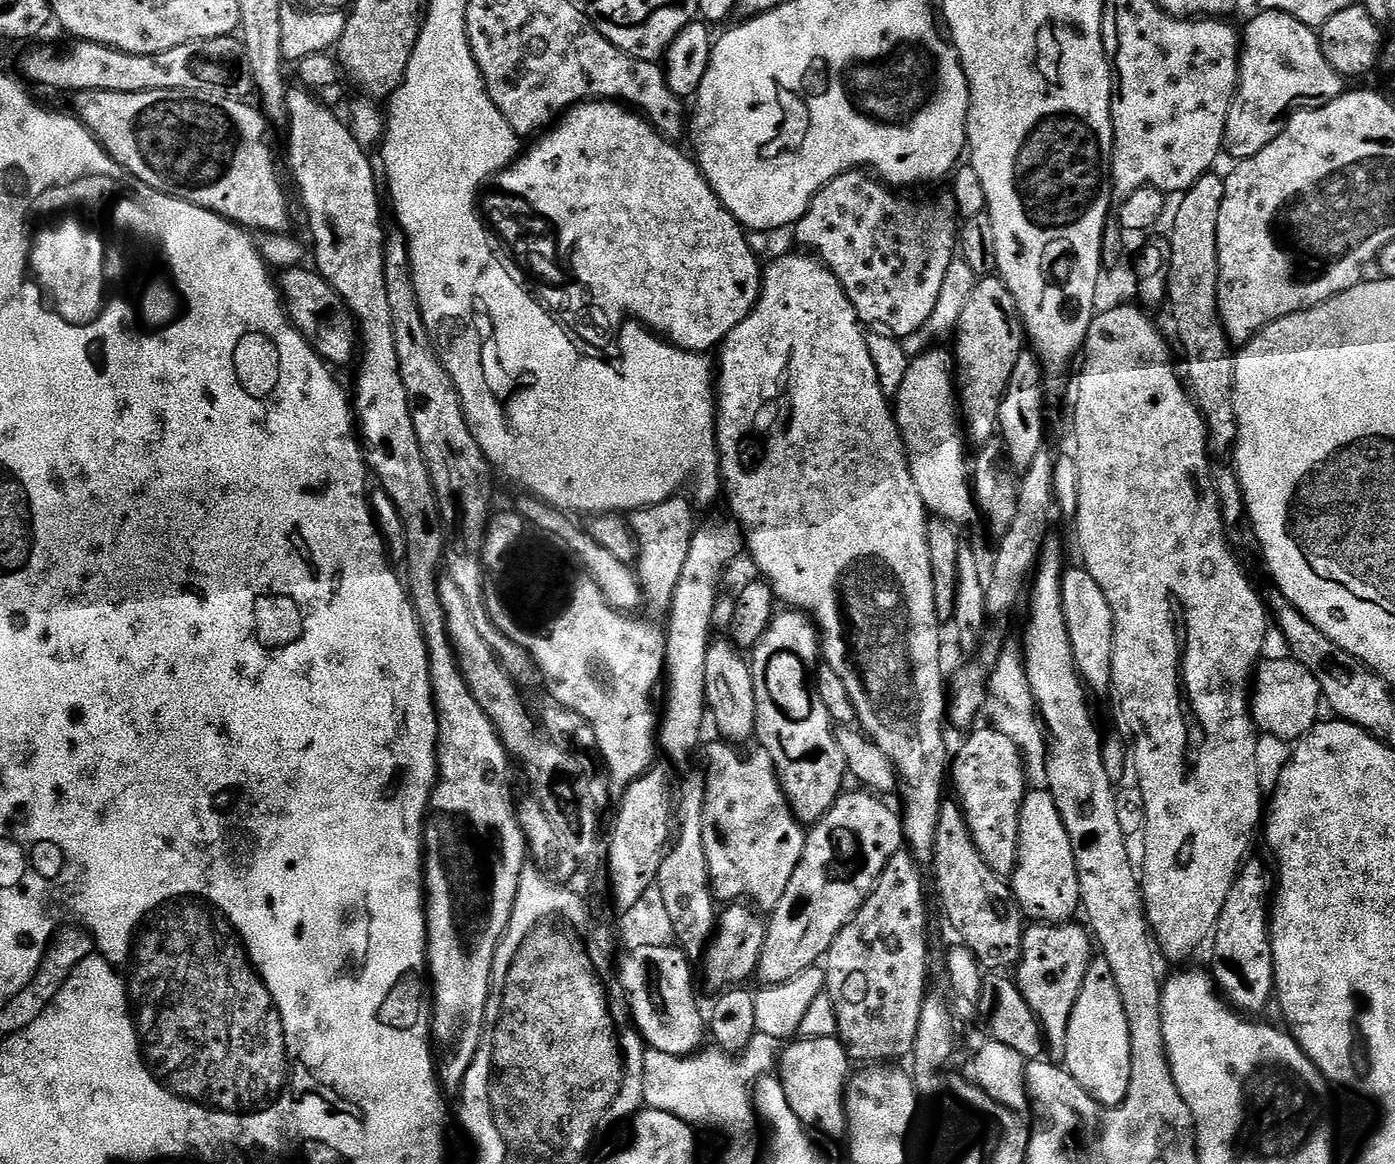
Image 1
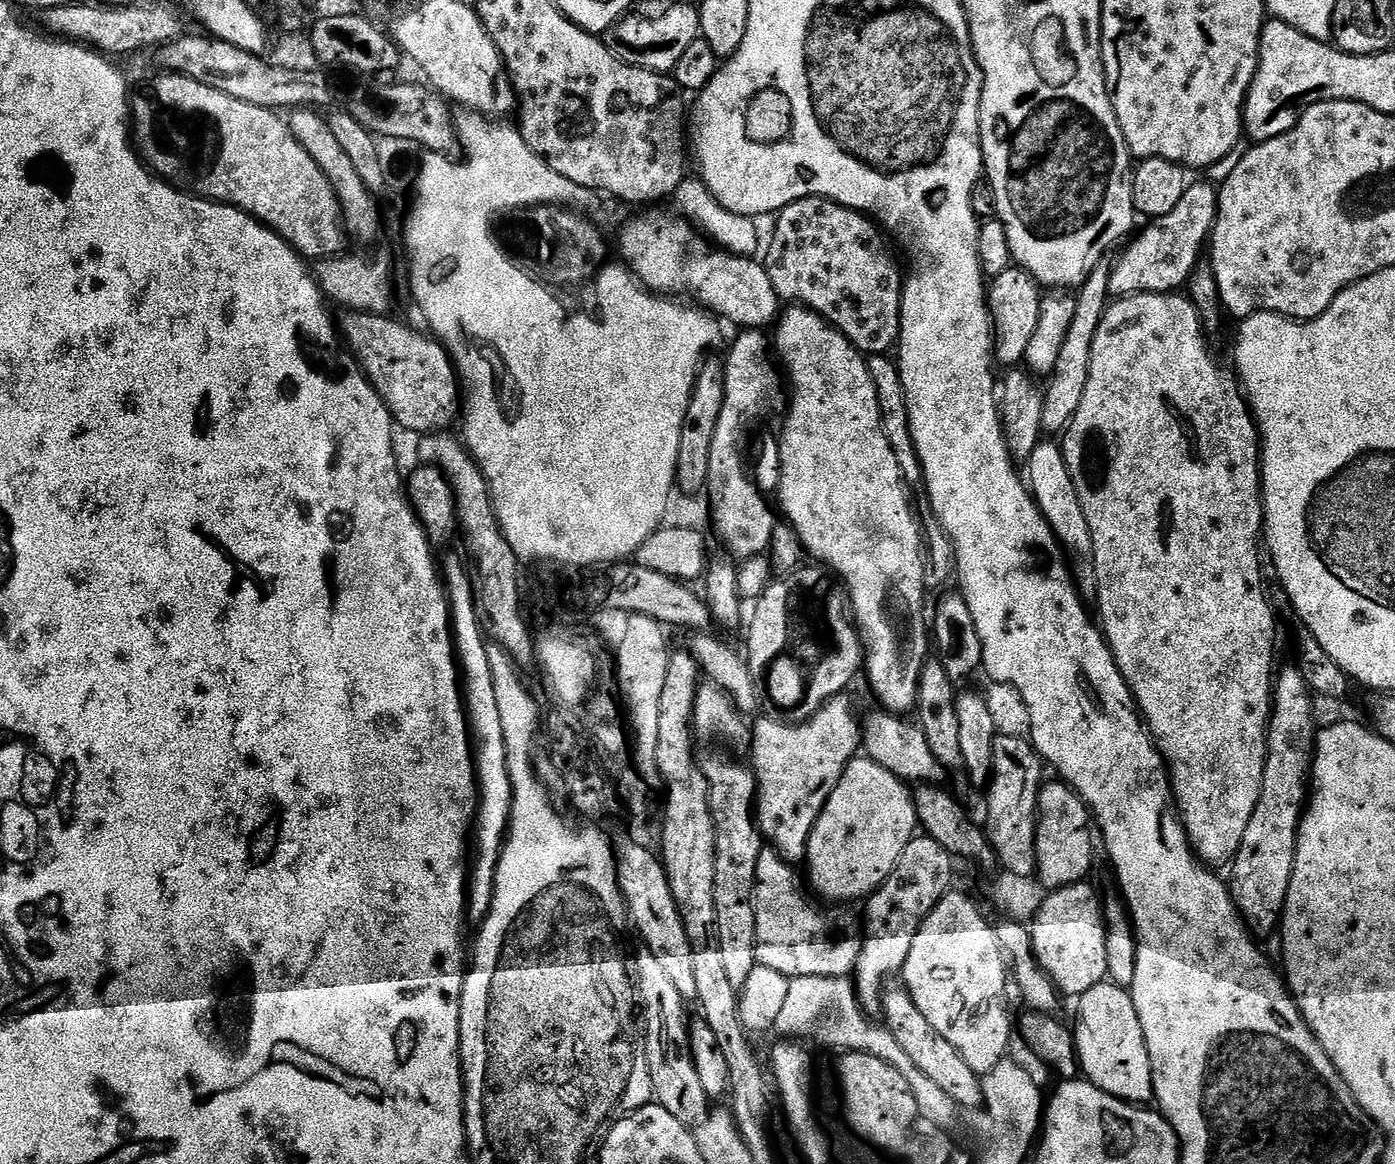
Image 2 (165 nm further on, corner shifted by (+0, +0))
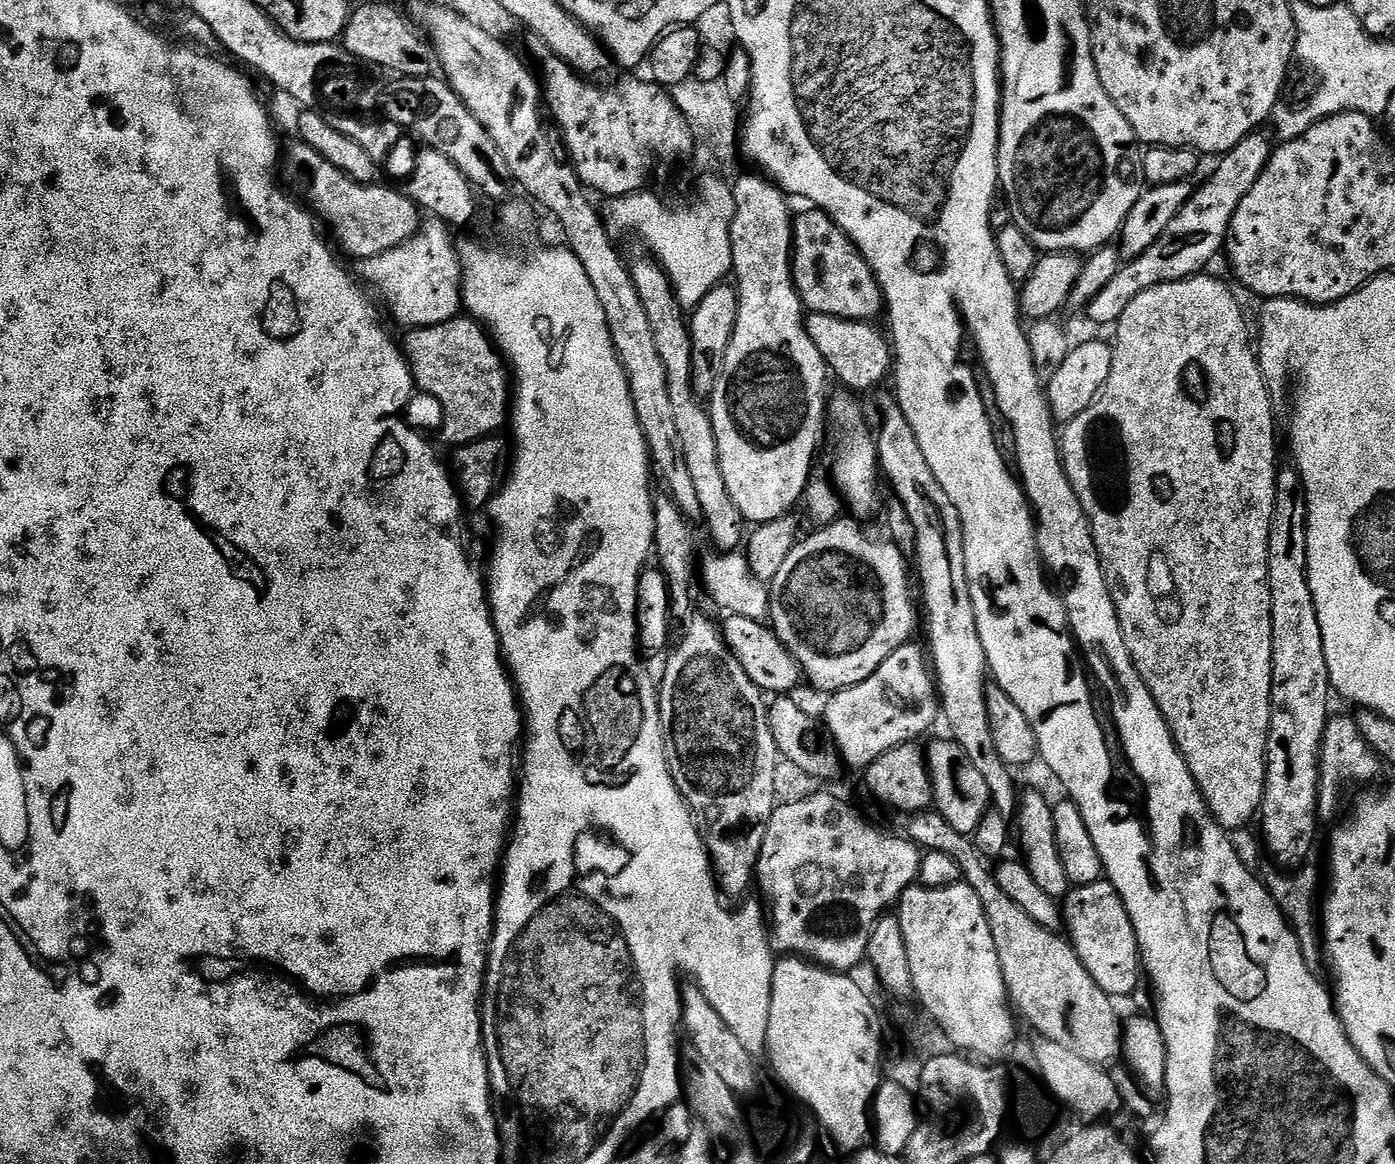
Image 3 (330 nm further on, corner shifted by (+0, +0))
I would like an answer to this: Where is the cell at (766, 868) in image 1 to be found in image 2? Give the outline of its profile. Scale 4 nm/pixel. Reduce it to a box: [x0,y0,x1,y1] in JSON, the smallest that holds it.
[750,694,862,866]

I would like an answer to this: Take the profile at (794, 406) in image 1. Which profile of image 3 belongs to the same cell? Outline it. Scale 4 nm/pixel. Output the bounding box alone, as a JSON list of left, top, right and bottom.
[827,390,880,516]

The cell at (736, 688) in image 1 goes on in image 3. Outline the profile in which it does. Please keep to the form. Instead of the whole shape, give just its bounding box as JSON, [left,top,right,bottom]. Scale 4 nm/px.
[631,259,746,553]

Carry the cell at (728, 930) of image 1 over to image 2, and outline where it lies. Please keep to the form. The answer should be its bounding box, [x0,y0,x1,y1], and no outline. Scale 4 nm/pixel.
[756,850,864,978]

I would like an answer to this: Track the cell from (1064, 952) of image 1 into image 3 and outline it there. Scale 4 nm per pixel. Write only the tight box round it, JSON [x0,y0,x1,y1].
[1062,878,1142,997]

